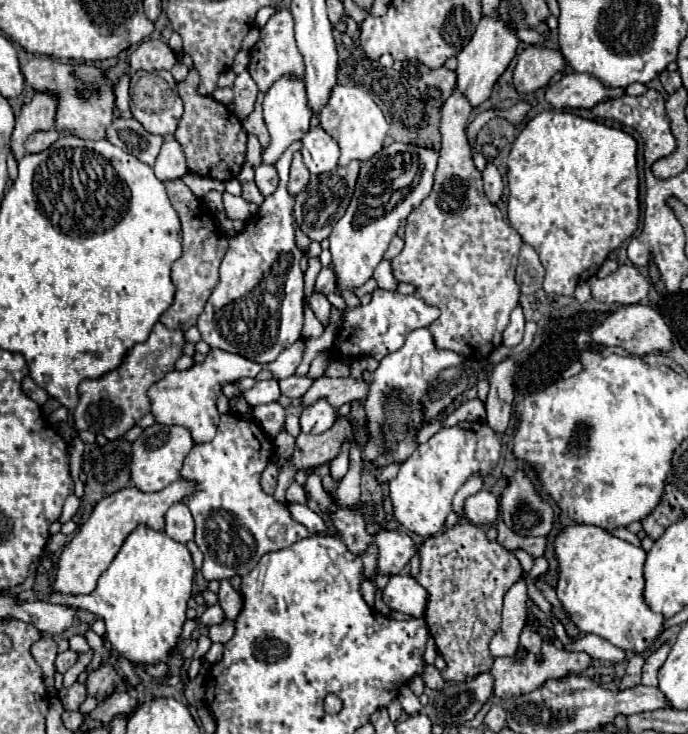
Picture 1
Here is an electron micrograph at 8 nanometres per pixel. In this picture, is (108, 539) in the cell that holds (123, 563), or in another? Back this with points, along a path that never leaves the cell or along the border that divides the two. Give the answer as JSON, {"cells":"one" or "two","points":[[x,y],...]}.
{"cells":"two","points":[[100,578],[114,561],[121,545],[124,543],[125,537],[128,537],[128,534],[134,528]]}

